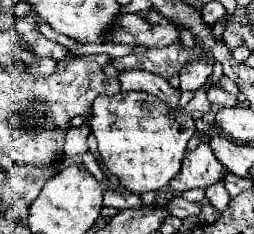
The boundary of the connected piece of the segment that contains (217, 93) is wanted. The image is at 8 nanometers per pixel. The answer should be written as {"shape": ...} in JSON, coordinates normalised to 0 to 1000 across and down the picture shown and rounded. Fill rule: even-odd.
{"shape":[[[831,368],[823,393],[815,393],[831,444],[854,444],[870,462],[902,462],[902,453],[925,453],[933,444],[933,419],[917,402],[902,402],[894,385],[878,385],[870,368]]]}

